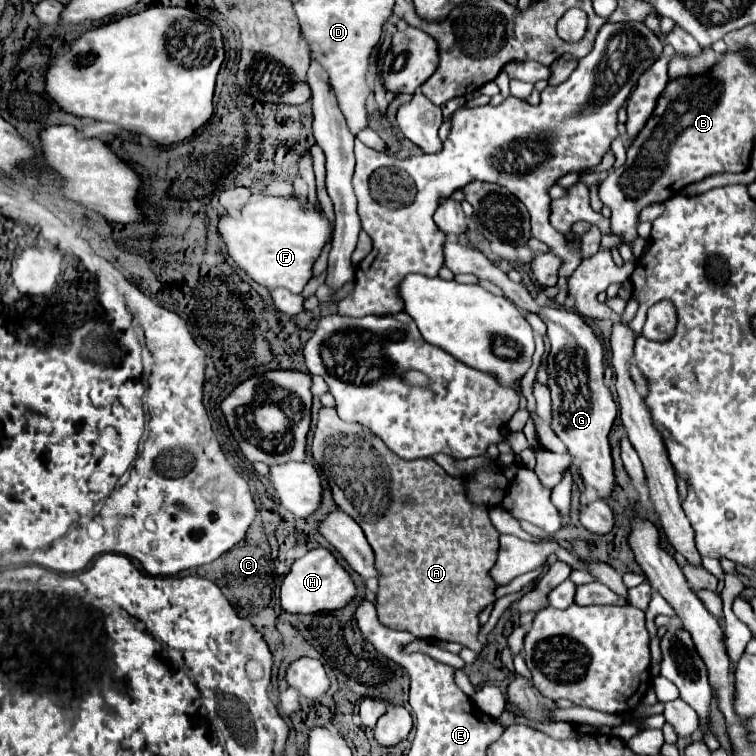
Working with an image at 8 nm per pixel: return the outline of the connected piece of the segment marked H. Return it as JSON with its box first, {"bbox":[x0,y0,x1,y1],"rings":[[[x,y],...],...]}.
{"bbox":[280,548,356,614],"rings":[[[314,548],[298,558],[282,580],[280,604],[290,614],[314,614],[322,610],[338,610],[356,596],[356,586],[348,572],[336,562],[330,550]]]}

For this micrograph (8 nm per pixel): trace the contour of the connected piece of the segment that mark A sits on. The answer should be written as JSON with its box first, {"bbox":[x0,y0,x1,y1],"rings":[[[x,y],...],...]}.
{"bbox":[312,406,498,655],"rings":[[[322,406],[318,410],[318,424],[316,424],[316,432],[314,432],[314,440],[312,440],[312,458],[318,464],[318,468],[324,472],[334,502],[338,504],[340,510],[344,510],[348,516],[352,516],[360,528],[364,530],[368,544],[374,550],[374,558],[376,558],[376,570],[378,570],[378,592],[376,592],[376,612],[378,612],[378,620],[382,620],[382,624],[386,624],[388,628],[394,630],[406,630],[416,638],[426,638],[426,640],[446,640],[446,642],[458,642],[466,648],[470,648],[477,655],[480,655],[484,649],[484,644],[478,642],[478,630],[480,630],[480,622],[478,622],[478,612],[486,606],[492,604],[494,598],[494,590],[496,584],[494,580],[488,576],[488,570],[494,566],[496,556],[498,556],[498,530],[492,526],[488,512],[482,504],[476,504],[468,498],[468,480],[466,478],[452,478],[448,476],[432,458],[424,458],[424,460],[402,460],[398,458],[394,452],[390,452],[390,448],[386,448],[386,444],[374,436],[374,432],[370,432],[368,428],[364,428],[362,424],[350,424],[344,422],[336,408],[326,408]]]}

